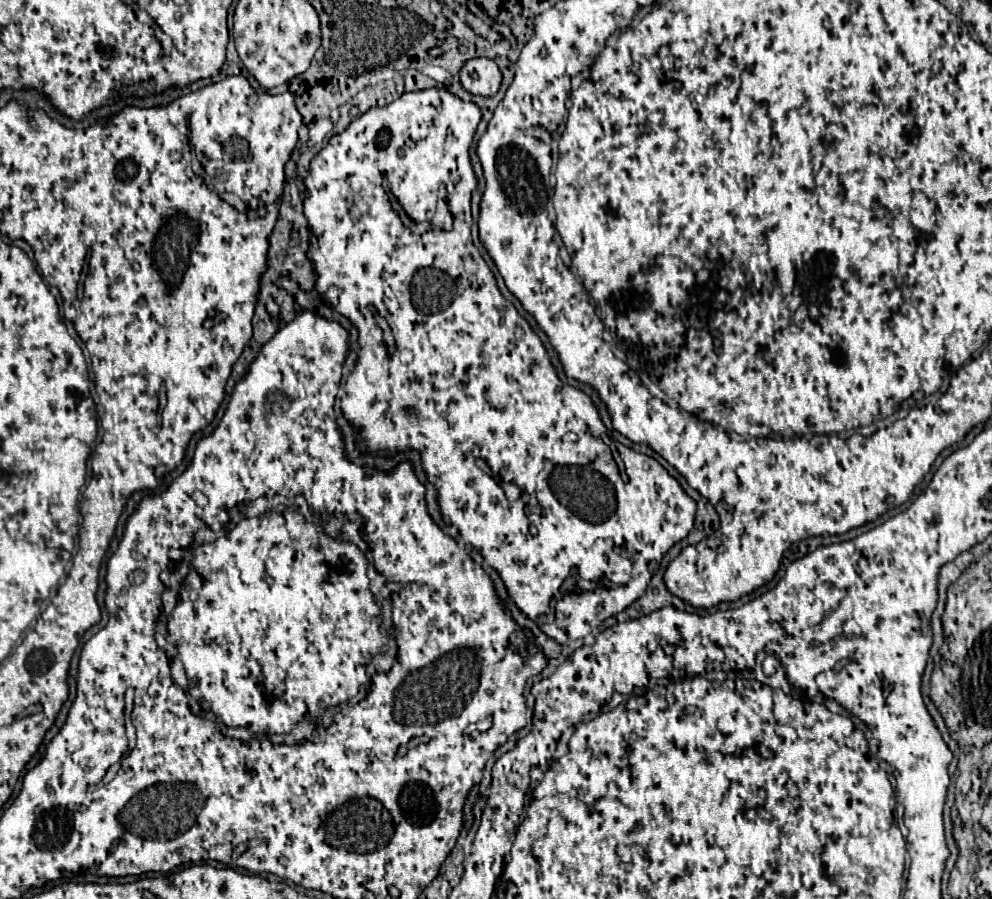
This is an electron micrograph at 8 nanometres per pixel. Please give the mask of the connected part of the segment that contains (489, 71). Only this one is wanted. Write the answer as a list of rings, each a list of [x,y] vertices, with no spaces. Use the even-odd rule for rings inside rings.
[[[474,58],[468,60],[460,70],[462,86],[480,96],[496,96],[502,84],[502,72],[490,58]]]

